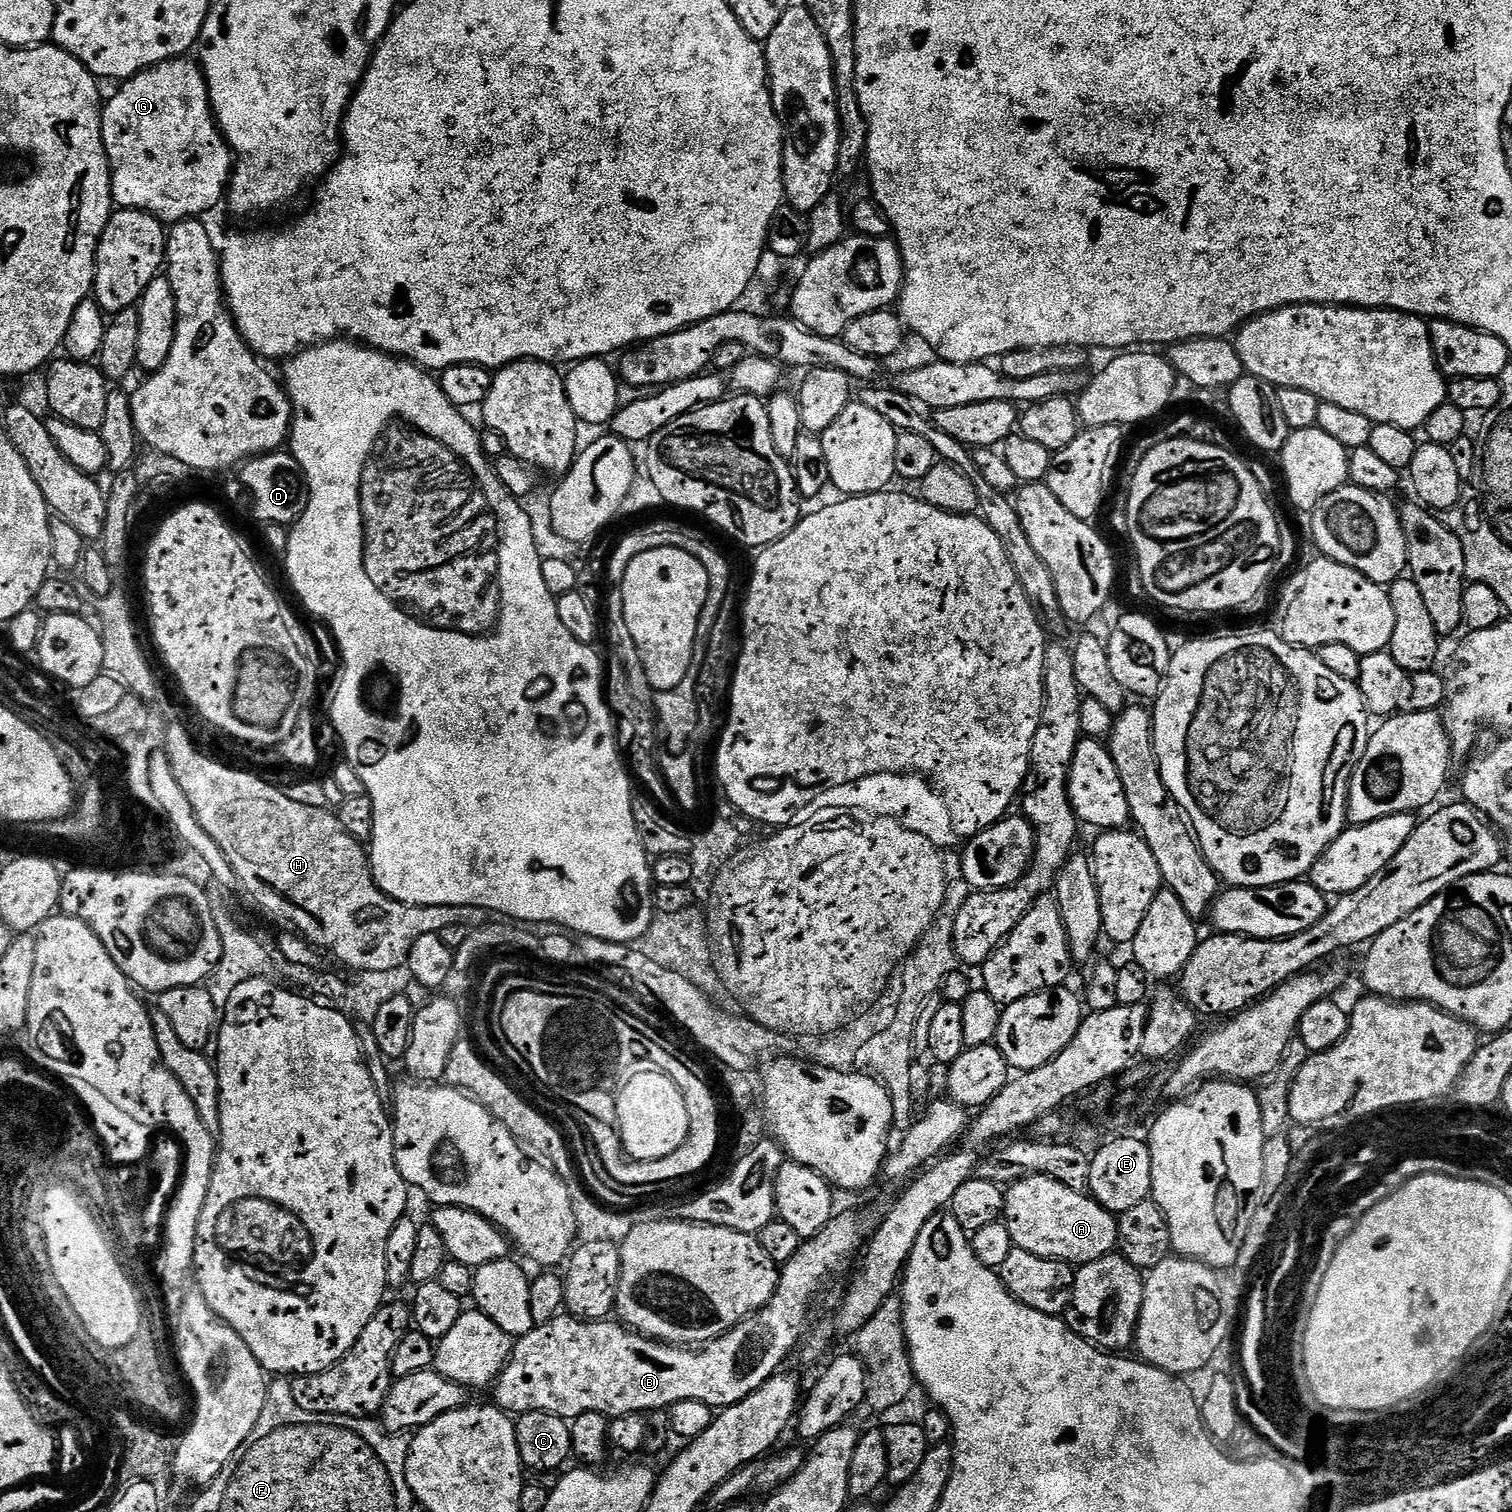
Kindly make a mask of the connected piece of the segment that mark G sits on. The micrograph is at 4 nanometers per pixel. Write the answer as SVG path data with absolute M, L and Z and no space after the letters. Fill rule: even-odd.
M177 58L156 64L137 76L132 76L119 85L120 92L112 97L107 97L102 108L100 117L100 129L104 139L104 149L108 155L108 167L112 170L112 203L117 209L133 208L139 212L149 212L161 222L175 222L178 220L190 220L203 217L203 212L208 212L216 203L223 201L226 196L226 189L230 183L232 169L234 167L234 153L225 142L219 126L216 124L216 117L212 115L212 104L208 101L208 84L204 81L204 69L192 58Z

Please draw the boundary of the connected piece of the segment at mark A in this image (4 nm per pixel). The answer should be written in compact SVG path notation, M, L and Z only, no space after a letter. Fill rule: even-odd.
M1028 1176L1025 1180L1019 1180L1007 1189L1004 1198L1002 1223L1010 1230L1015 1247L1030 1250L1030 1254L1038 1254L1042 1258L1063 1260L1073 1266L1094 1262L1117 1247L1116 1221L1117 1217L1107 1212L1091 1195L1070 1190L1049 1176Z

